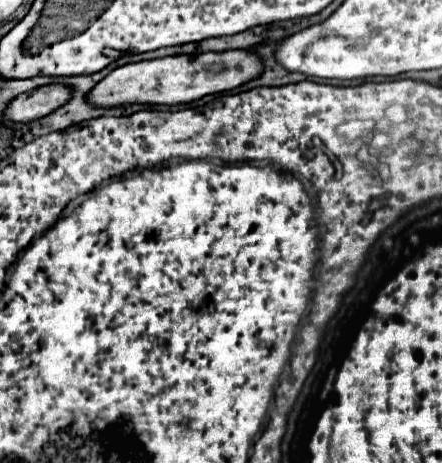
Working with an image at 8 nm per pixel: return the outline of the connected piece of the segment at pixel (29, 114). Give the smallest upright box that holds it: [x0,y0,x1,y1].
[5,85,71,123]

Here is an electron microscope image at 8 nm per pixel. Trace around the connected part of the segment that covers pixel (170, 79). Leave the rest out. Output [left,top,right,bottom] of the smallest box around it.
[87,51,261,109]

